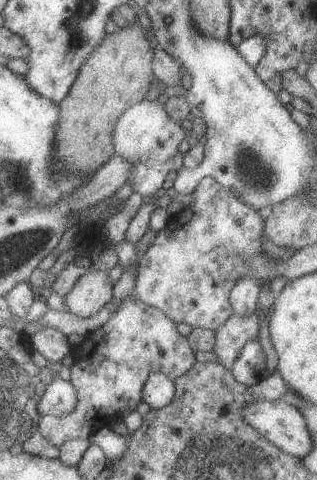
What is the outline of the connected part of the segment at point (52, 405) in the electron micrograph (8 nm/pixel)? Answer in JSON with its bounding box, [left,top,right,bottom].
[39,378,79,416]

